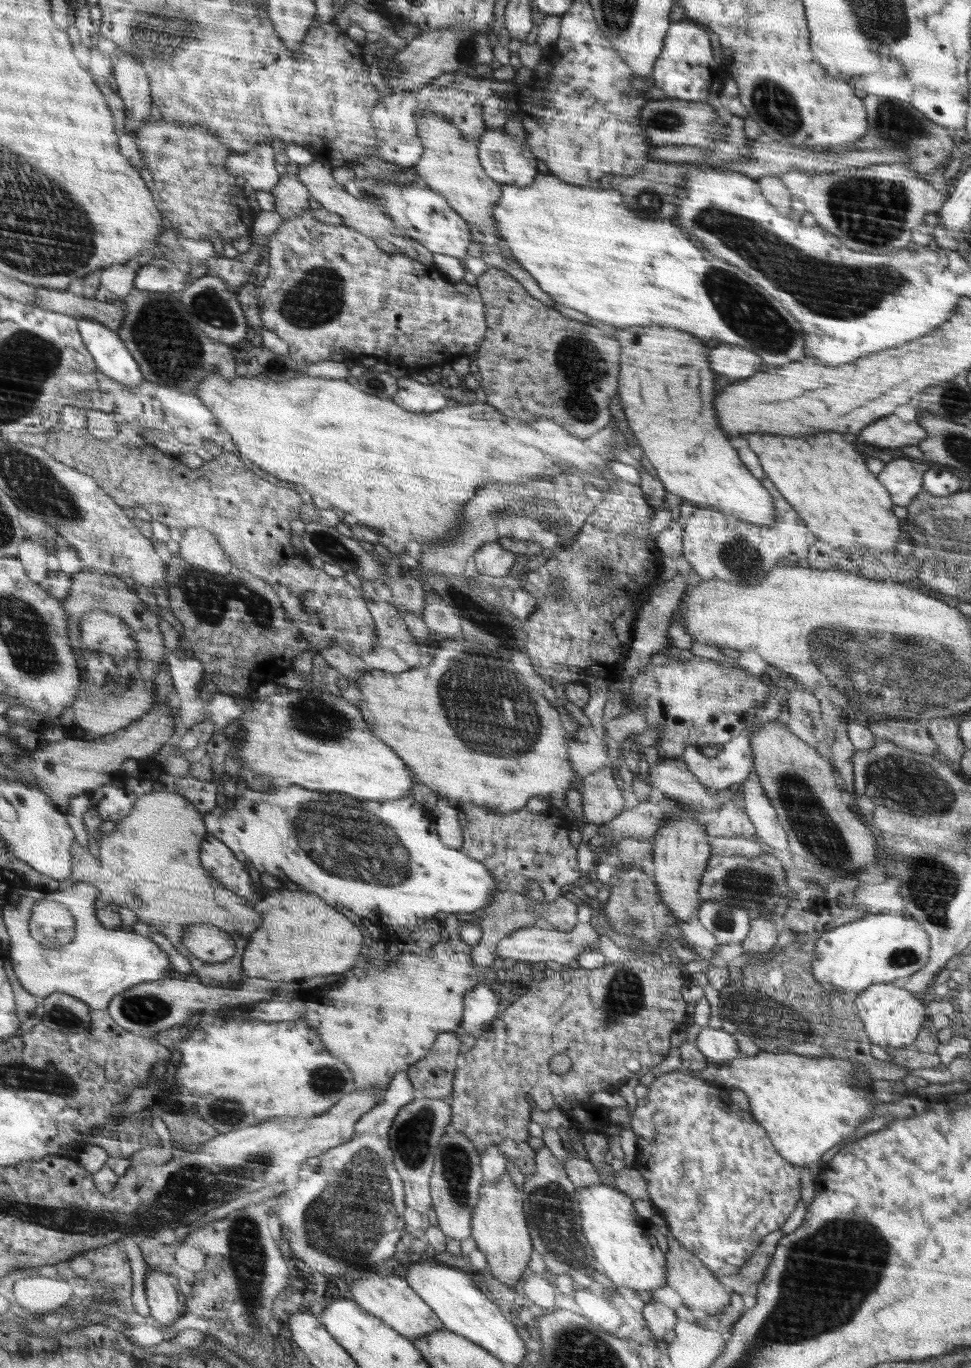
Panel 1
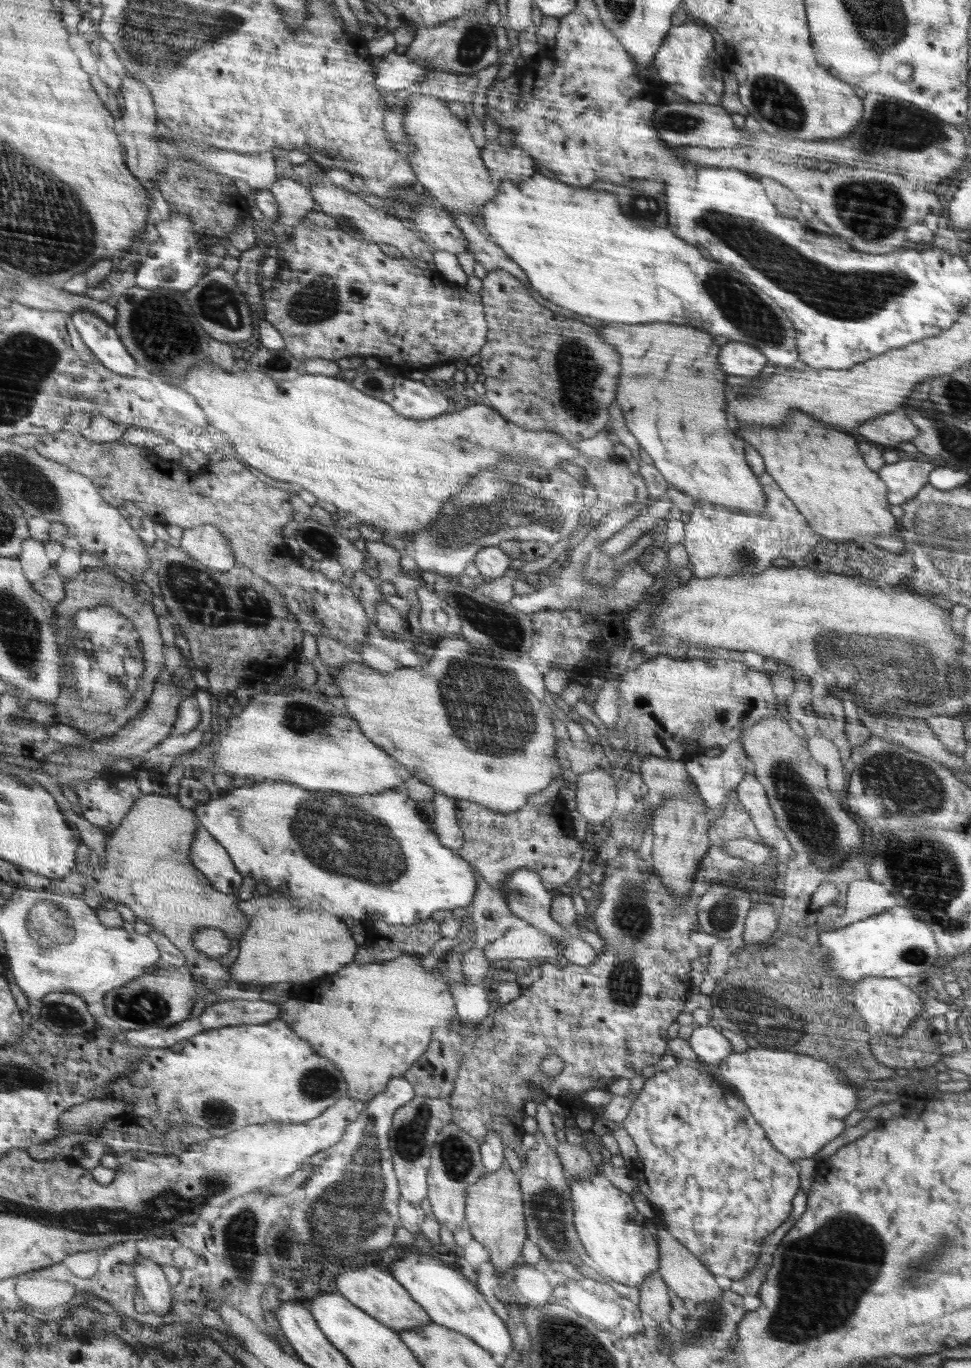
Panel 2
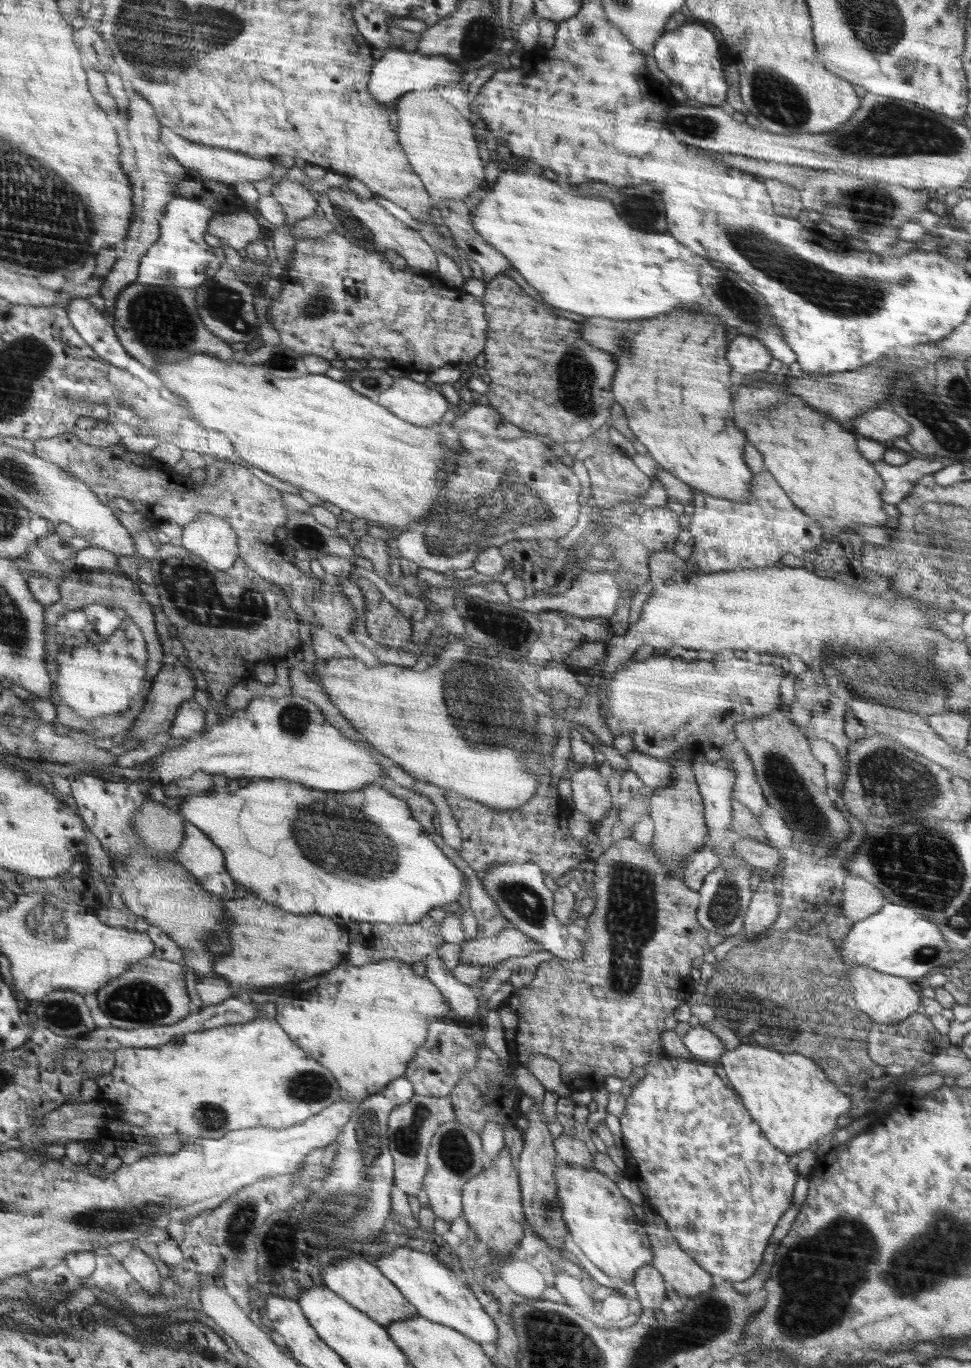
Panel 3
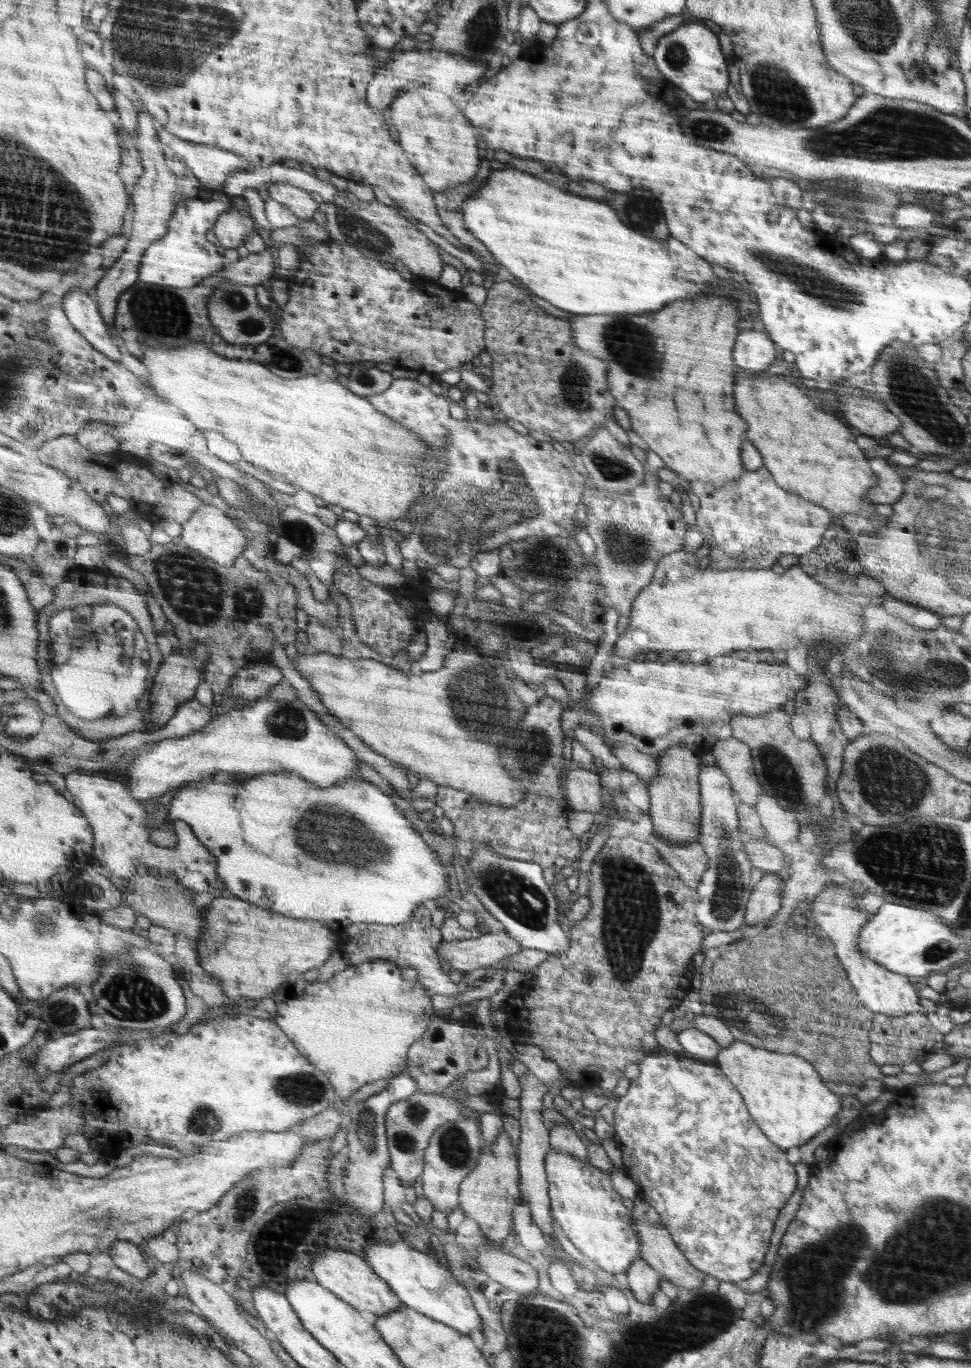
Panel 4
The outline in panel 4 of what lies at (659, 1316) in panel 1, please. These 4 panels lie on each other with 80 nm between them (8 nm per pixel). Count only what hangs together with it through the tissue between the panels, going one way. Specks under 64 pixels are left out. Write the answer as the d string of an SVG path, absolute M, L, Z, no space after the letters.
M640 1257L633 1262L633 1266L626 1273L626 1278L628 1279L629 1293L644 1304L653 1302L656 1289L660 1289L659 1284L663 1280L661 1275Z

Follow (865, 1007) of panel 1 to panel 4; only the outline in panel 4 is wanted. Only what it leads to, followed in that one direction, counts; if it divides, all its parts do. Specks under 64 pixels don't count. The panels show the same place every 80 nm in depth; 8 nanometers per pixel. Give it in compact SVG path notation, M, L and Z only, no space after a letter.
M841 882L824 887L812 901L807 913L816 928L821 932L826 932L826 936L832 940L834 946L838 948L837 955L845 964L849 971L850 982L858 990L858 996L862 999L862 1004L874 1014L885 1014L889 1017L904 1017L910 1013L925 1013L920 1006L920 998L912 984L908 982L908 977L903 974L888 970L885 966L879 965L875 960L868 958L858 947L858 938L861 928L871 919L871 914L858 910L857 894L850 885Z

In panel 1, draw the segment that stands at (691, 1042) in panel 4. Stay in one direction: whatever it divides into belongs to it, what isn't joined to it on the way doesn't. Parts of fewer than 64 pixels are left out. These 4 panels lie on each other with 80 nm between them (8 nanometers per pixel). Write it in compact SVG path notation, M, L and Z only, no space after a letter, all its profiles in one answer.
M702 1027L695 1041L696 1048L707 1058L707 1062L722 1065L729 1060L744 1057L739 1052L738 1041L722 1028Z

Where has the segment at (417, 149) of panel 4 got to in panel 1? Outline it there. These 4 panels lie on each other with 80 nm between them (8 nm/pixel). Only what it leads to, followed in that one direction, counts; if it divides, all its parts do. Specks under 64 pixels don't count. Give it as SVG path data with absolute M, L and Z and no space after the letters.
M423 110L415 121L417 135L424 147L419 161L414 165L418 178L432 191L442 194L450 207L468 222L470 228L480 229L478 231L484 236L493 235L500 240L492 208L500 200L500 184L489 178L481 162L478 162L479 152L476 152L476 146L472 142L466 142L452 123L439 117L434 111Z

